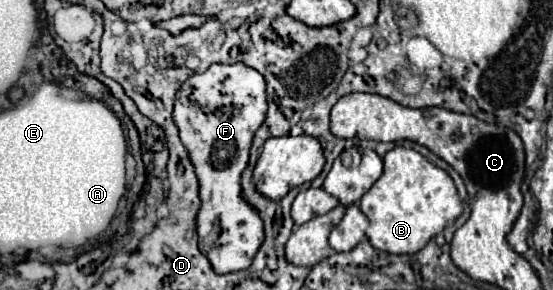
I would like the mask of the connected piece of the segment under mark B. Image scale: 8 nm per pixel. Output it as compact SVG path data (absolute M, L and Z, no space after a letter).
M396 146L384 156L384 172L362 196L360 208L370 220L366 236L374 248L388 254L416 254L462 214L462 200L442 168L412 148Z

